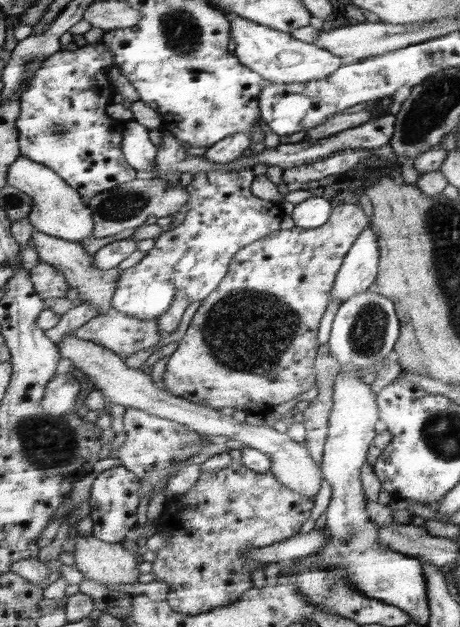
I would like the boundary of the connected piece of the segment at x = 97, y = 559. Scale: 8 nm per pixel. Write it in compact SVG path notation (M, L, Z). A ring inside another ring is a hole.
M77 530L74 531L76 535L76 552L74 552L76 569L83 573L85 579L92 579L105 585L138 582L139 562L133 551L127 550L121 543L106 543L93 536L93 533L90 536L78 536Z

